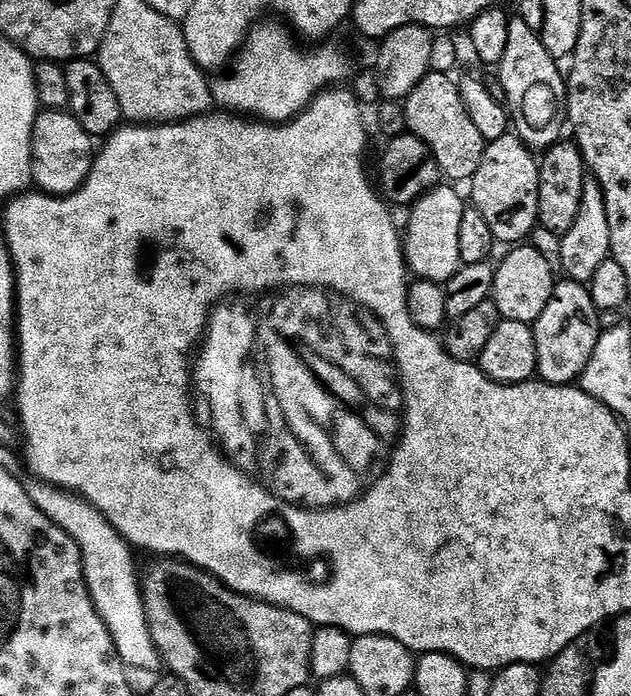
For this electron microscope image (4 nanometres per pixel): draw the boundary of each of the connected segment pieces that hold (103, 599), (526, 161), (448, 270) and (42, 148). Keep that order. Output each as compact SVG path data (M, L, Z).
M43 482L29 483L27 490L38 510L51 518L78 546L92 605L114 638L120 659L129 669L137 668L140 672L152 672L161 667L160 654L148 629L142 584L138 576L136 580L136 564L132 561L134 552L128 541L87 500Z
M505 134L502 138L491 141L482 154L482 162L473 174L471 207L486 218L486 226L490 226L493 241L500 240L507 246L516 246L537 227L538 186L540 185L540 166L533 149L529 148L519 136Z
M444 186L448 188L432 188L416 205L412 208L412 213L408 216L408 233L405 231L402 236L402 247L404 250L404 259L406 267L413 277L421 280L432 280L438 285L452 279L461 271L460 251L458 250L458 230L462 214L464 213L465 201L460 201L460 196L455 192L455 187Z
M41 111L32 131L32 178L37 189L53 196L69 196L83 186L94 163L94 138L72 116L71 111Z

